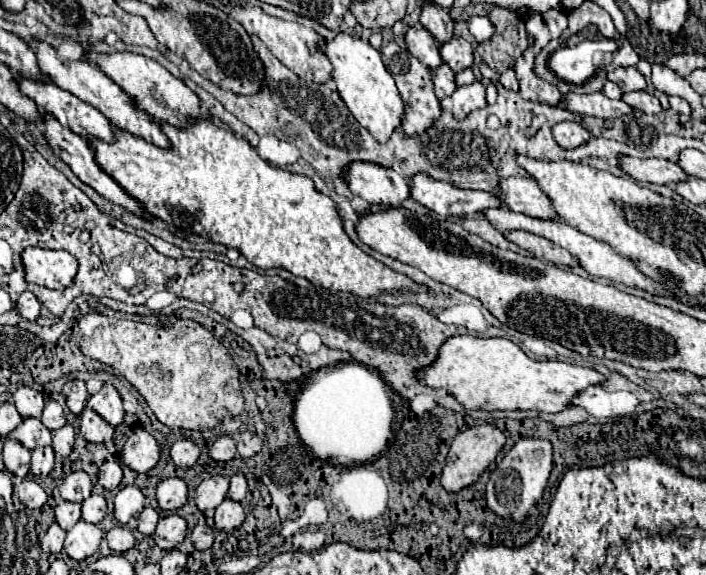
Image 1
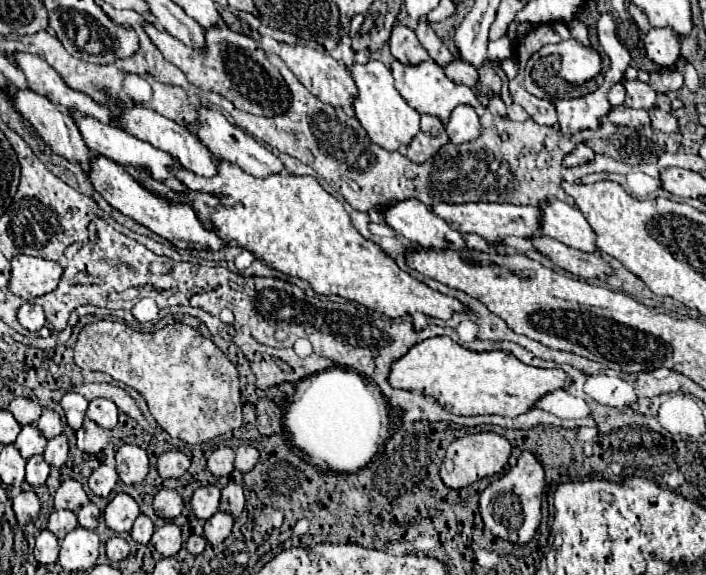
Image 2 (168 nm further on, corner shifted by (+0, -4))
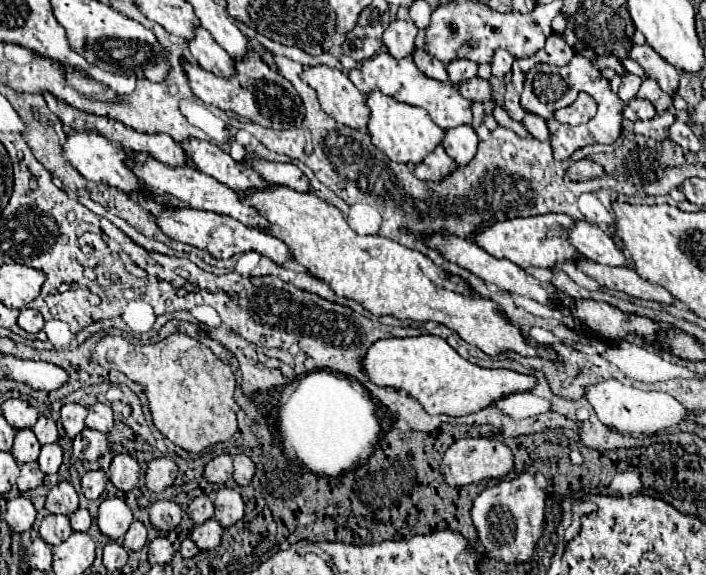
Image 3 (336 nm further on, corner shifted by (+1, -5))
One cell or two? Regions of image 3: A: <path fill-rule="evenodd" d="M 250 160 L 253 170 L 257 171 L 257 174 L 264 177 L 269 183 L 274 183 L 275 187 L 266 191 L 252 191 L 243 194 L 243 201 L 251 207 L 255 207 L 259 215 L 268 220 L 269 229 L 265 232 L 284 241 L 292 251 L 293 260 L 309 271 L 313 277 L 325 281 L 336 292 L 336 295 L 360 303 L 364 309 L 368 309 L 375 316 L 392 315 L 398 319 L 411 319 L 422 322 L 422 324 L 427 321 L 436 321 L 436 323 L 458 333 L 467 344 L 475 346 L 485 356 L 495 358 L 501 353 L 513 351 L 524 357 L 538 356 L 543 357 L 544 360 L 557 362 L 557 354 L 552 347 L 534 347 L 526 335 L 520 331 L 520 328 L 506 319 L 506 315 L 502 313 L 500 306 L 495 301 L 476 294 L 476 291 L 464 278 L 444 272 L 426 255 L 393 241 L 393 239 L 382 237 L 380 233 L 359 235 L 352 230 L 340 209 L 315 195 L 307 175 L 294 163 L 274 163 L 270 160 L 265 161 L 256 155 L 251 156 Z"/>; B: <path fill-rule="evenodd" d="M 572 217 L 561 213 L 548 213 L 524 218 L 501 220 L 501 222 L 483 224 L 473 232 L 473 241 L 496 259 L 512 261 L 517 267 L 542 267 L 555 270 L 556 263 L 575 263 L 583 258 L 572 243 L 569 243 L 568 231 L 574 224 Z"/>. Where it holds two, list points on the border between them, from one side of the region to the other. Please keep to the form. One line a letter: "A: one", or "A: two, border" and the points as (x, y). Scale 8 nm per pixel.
A: two, border (275, 186), (284, 184), (300, 192), (314, 193)
B: one

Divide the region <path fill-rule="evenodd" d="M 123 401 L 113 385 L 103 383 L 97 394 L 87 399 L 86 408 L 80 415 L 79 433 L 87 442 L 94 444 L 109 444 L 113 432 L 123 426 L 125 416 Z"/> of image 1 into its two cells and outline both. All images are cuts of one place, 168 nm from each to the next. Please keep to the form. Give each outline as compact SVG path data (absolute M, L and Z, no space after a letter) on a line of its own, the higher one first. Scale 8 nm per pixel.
M103 383L101 390L87 399L86 407L97 412L105 422L116 429L124 424L123 417L126 412L123 409L123 401L118 390L111 384Z
M86 407L80 415L79 433L87 442L94 444L109 444L107 440L113 438L116 428L105 422L97 412Z

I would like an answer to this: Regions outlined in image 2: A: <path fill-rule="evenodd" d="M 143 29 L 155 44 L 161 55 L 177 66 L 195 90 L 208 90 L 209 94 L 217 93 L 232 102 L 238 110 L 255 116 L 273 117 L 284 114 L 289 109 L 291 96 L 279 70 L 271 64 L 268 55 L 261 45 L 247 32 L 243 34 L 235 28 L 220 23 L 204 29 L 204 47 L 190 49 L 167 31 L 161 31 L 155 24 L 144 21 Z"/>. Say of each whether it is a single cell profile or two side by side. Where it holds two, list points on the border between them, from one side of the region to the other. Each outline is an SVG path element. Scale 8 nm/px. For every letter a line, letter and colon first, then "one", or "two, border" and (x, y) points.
A: one

